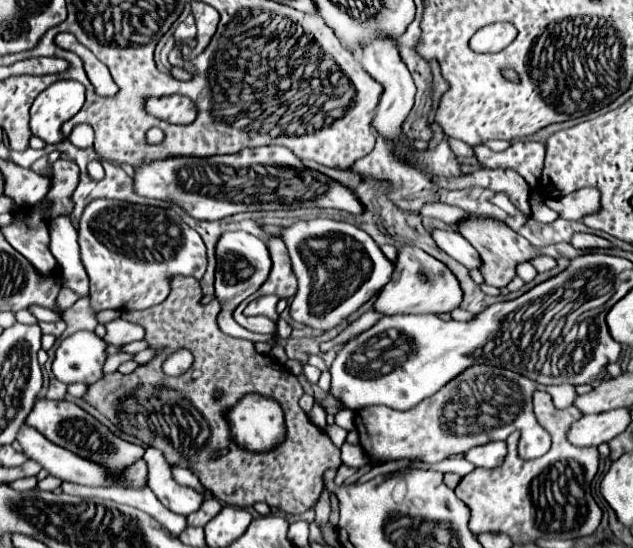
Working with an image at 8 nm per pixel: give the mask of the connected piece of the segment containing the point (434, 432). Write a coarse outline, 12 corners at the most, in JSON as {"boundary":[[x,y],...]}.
{"boundary":[[473,365],[409,411],[365,407],[355,425],[373,461],[439,463],[521,431],[547,453],[531,397],[557,409],[573,385]]}

